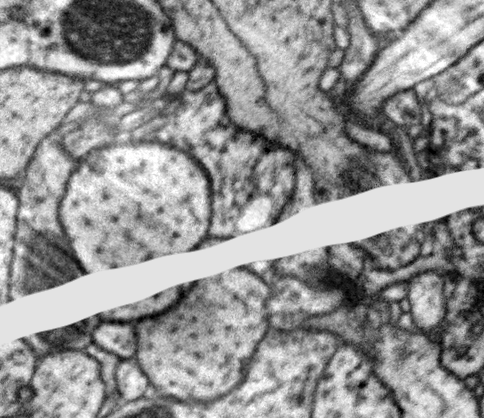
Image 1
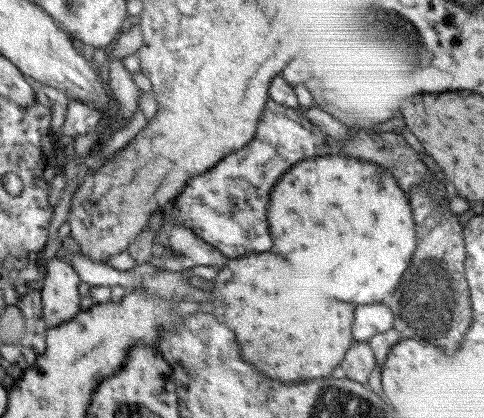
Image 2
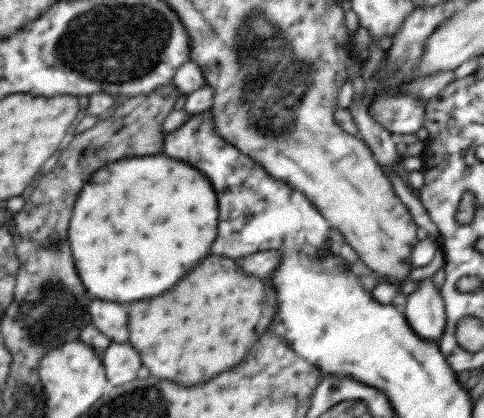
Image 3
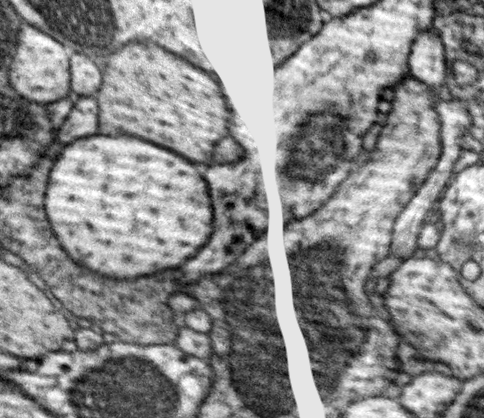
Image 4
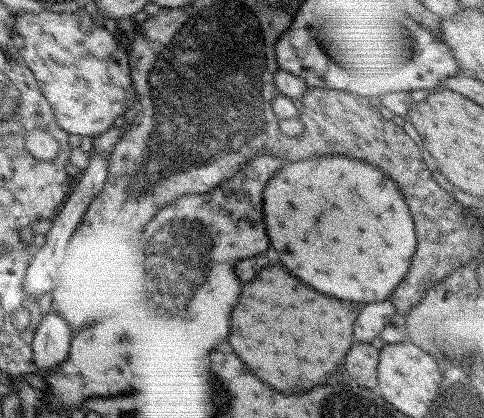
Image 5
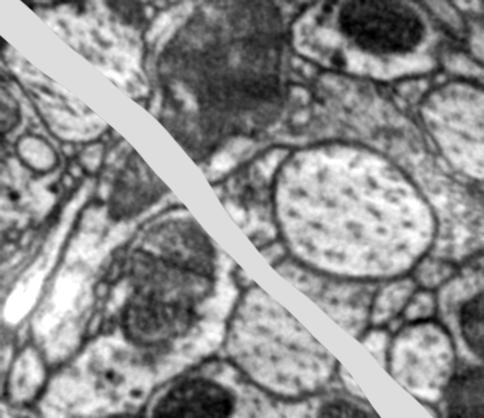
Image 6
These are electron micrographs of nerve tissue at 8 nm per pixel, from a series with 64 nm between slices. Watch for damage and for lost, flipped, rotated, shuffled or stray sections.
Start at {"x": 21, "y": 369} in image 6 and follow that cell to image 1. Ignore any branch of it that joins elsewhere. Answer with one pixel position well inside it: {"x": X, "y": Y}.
{"x": 424, "y": 293}

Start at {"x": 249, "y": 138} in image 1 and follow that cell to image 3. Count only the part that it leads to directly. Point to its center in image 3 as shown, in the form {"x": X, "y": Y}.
{"x": 325, "y": 316}

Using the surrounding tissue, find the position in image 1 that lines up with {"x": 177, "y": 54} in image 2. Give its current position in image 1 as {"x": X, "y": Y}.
{"x": 301, "y": 34}

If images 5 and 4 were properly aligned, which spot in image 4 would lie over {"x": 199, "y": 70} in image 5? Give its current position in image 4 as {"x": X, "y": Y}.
{"x": 314, "y": 339}

